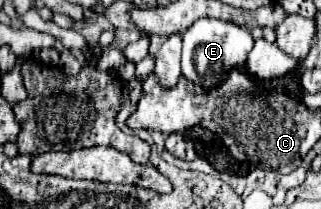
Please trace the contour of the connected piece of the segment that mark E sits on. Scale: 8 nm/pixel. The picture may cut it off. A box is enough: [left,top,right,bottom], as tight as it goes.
[181,18,253,88]

